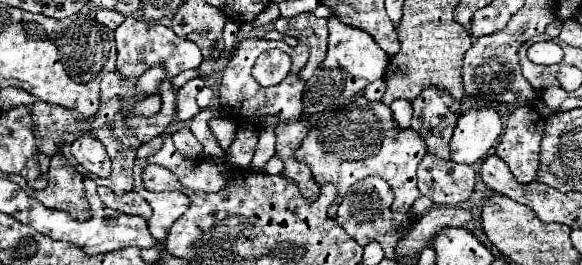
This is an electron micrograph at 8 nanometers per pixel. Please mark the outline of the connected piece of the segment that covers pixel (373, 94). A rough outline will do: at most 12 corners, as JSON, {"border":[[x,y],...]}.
{"border":[[375,80],[363,90],[369,100],[381,100],[385,80]]}

